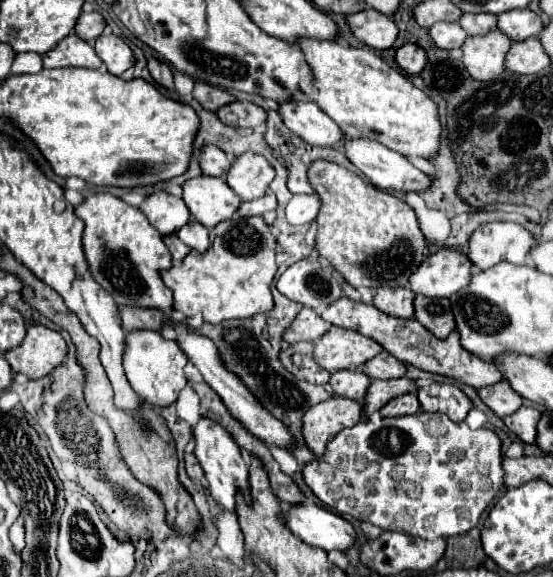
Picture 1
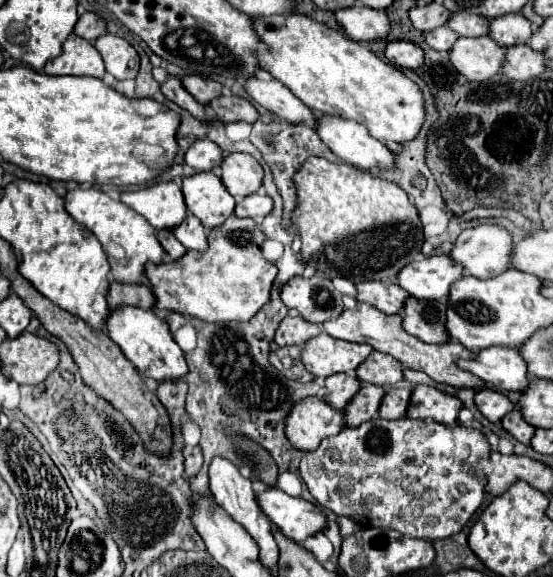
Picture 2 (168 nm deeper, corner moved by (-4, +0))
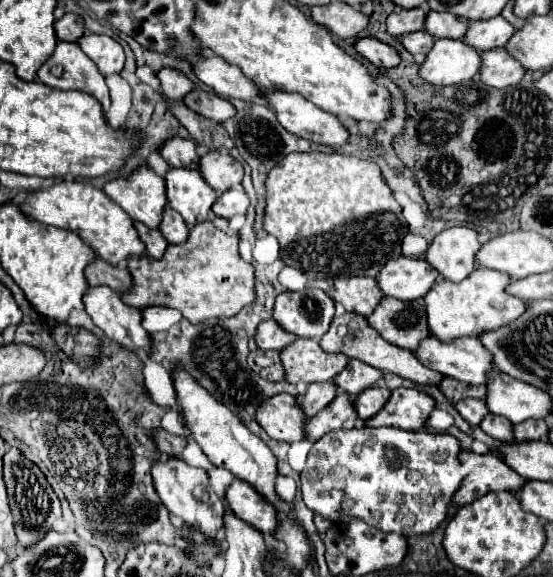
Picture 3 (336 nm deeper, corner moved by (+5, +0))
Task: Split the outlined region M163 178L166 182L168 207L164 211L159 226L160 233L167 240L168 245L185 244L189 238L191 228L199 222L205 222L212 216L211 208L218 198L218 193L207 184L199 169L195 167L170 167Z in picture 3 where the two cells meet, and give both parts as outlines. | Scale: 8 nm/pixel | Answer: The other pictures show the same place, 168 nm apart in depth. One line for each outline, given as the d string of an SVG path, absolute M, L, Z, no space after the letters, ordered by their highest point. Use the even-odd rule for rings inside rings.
M170 167L163 178L166 182L168 207L176 210L176 213L180 214L180 217L184 219L190 229L199 224L199 222L205 222L206 219L212 216L211 208L218 198L218 193L207 184L198 168Z
M169 207L164 211L159 229L168 245L185 244L191 232L190 227L186 225L180 214L177 214L176 210Z

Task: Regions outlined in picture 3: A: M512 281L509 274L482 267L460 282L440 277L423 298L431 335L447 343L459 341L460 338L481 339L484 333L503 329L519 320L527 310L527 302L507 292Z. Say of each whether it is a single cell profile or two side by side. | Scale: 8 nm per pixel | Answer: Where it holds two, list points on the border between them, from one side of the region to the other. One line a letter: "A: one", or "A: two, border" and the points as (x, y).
A: one

